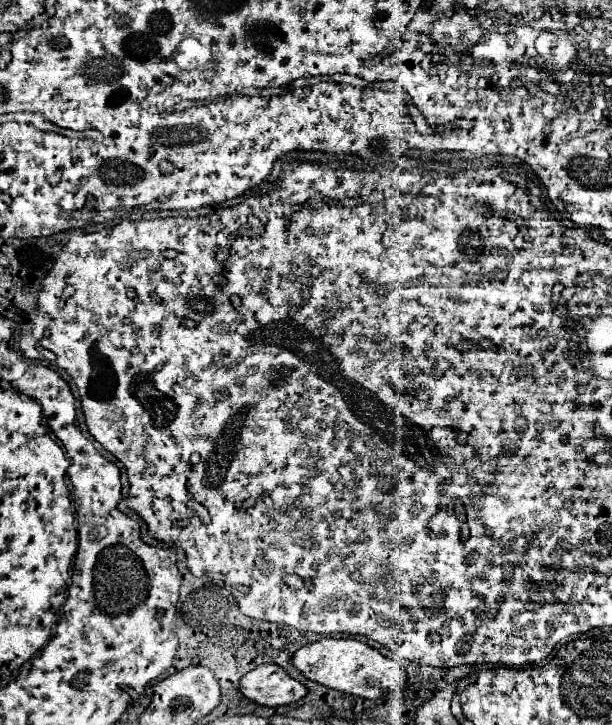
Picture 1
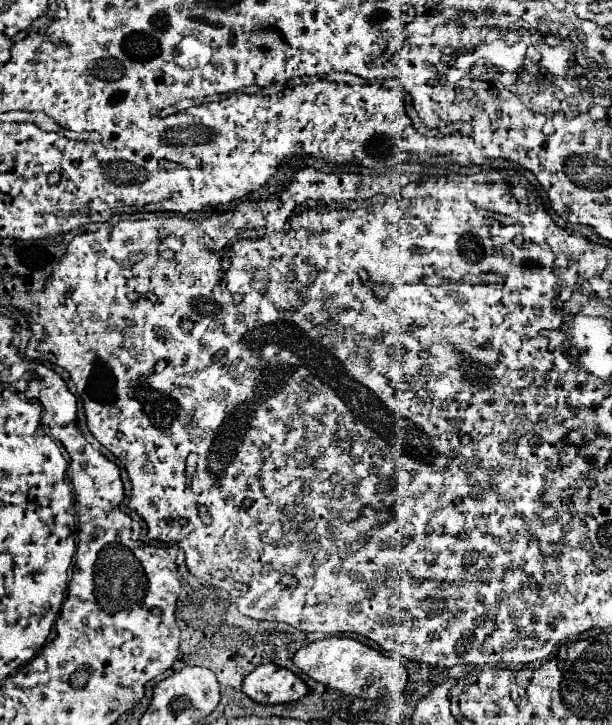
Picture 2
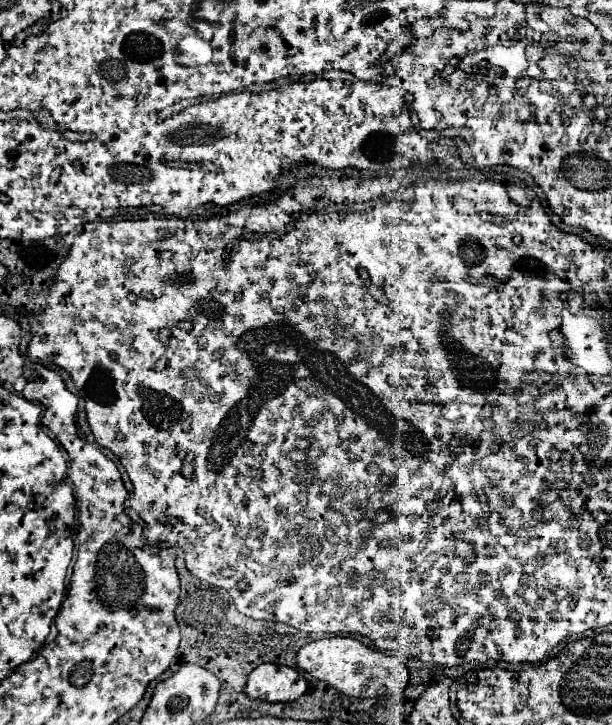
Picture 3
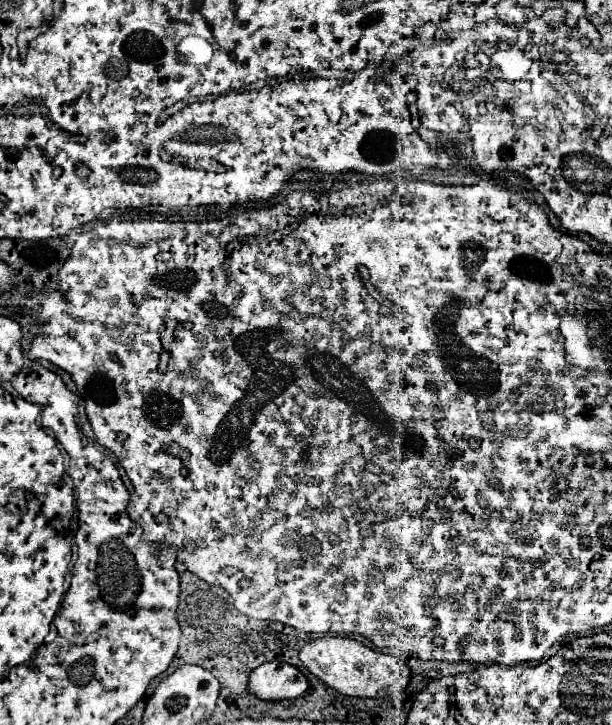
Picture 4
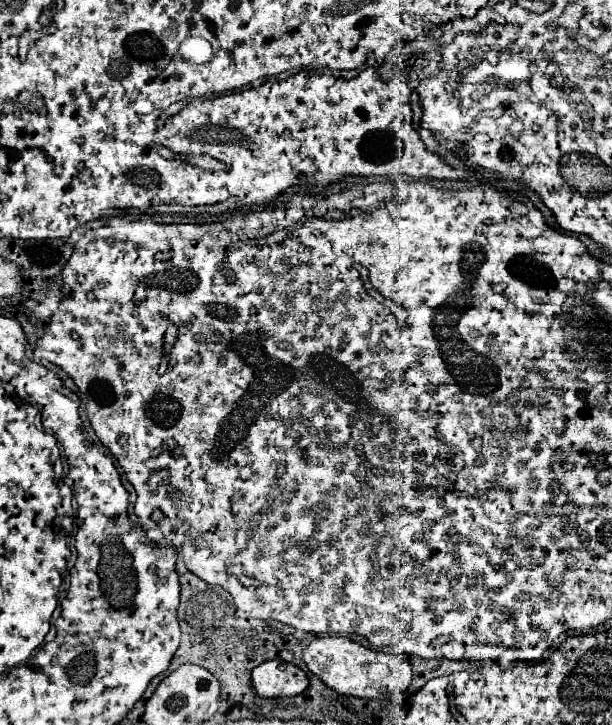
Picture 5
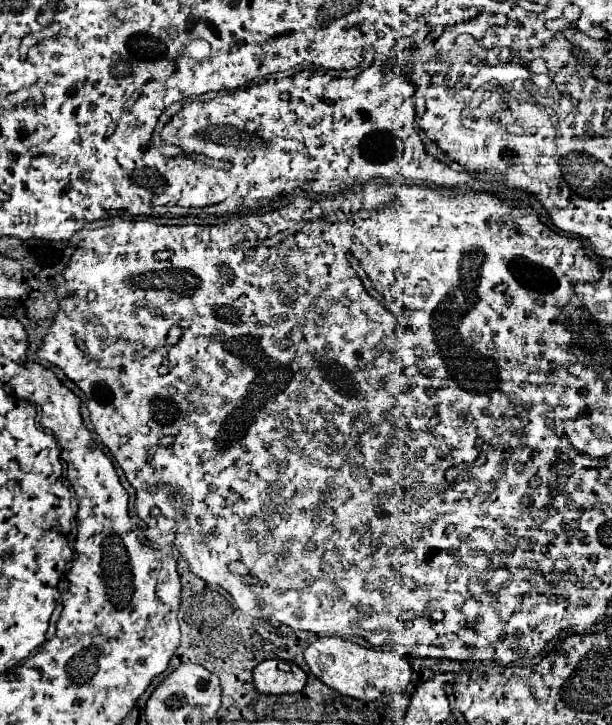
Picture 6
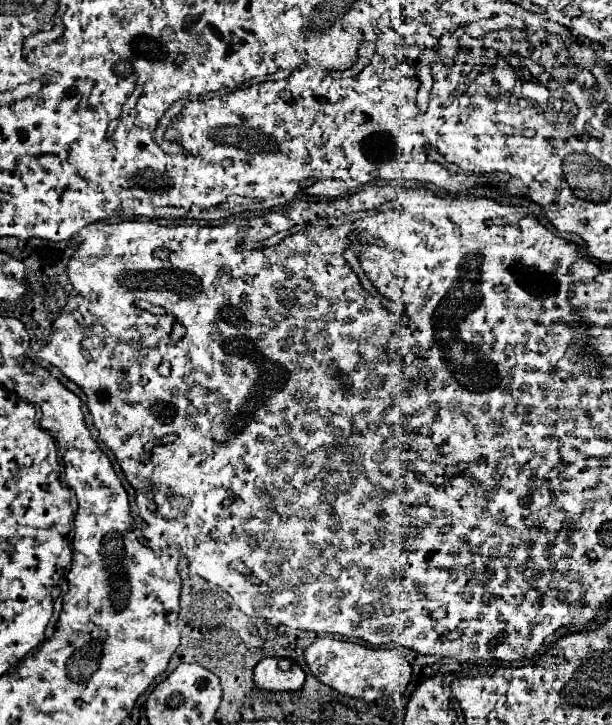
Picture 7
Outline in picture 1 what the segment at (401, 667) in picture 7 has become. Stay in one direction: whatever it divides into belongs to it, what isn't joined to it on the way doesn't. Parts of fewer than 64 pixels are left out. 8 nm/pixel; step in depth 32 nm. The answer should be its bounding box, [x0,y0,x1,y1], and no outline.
[292,638,406,698]

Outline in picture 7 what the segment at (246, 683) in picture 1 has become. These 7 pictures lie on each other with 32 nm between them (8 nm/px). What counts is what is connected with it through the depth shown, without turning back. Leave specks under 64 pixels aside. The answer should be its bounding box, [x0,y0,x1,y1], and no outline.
[254,658,306,692]

